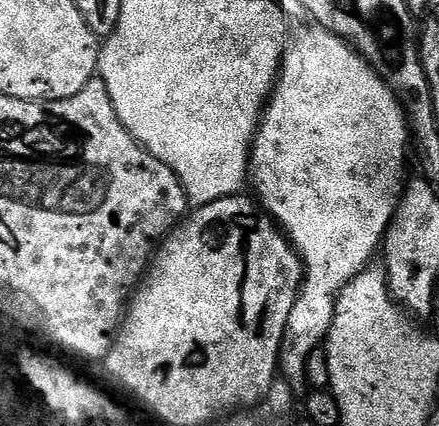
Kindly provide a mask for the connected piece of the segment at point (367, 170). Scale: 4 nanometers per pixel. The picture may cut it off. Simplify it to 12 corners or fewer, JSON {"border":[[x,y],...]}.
{"border":[[292,37],[249,182],[306,271],[279,345],[304,389],[403,197],[400,95]]}

